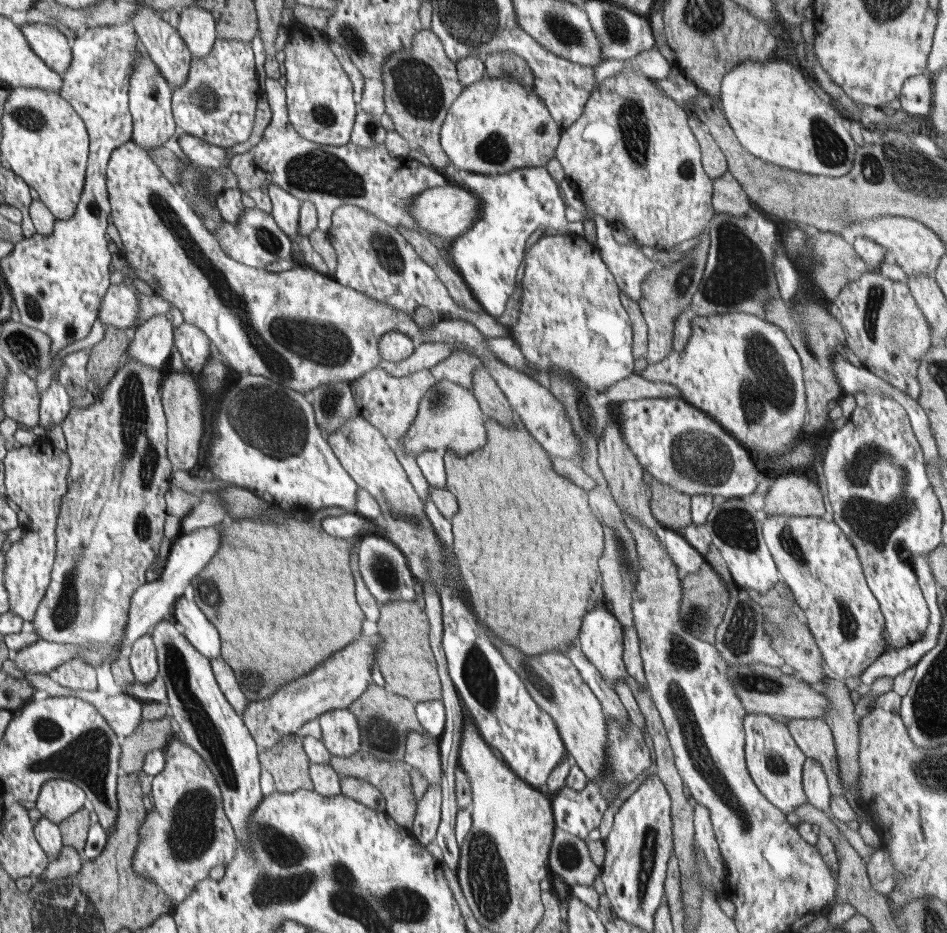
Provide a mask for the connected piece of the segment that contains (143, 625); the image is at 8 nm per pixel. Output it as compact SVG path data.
M202 527L192 532L186 532L172 542L171 552L167 558L162 576L158 581L148 582L135 590L129 612L126 634L119 650L129 651L134 642L146 633L150 633L160 621L172 617L176 601L184 595L186 586L206 566L218 550L221 532L218 527Z

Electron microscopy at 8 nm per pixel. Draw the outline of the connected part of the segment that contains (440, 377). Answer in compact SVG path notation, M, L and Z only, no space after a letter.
M458 351L438 362L430 371L437 382L446 380L471 390L472 373L476 367L484 367L484 363L466 351Z

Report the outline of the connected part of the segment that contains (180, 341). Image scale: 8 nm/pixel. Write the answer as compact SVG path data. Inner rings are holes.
M184 322L173 331L174 344L186 369L199 374L210 363L211 340L197 326Z

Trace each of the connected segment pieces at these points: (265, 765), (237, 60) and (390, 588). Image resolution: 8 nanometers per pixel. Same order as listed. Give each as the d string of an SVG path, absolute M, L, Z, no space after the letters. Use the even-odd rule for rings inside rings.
M296 733L284 736L276 747L260 748L258 752L261 767L275 780L276 791L286 794L298 789L313 790L309 759Z
M218 37L206 58L192 56L187 81L172 91L171 107L178 131L222 148L248 140L258 102L258 77L251 43Z
M382 536L362 537L356 566L378 604L388 601L413 601L419 591L419 583L408 568L405 555L395 544Z

